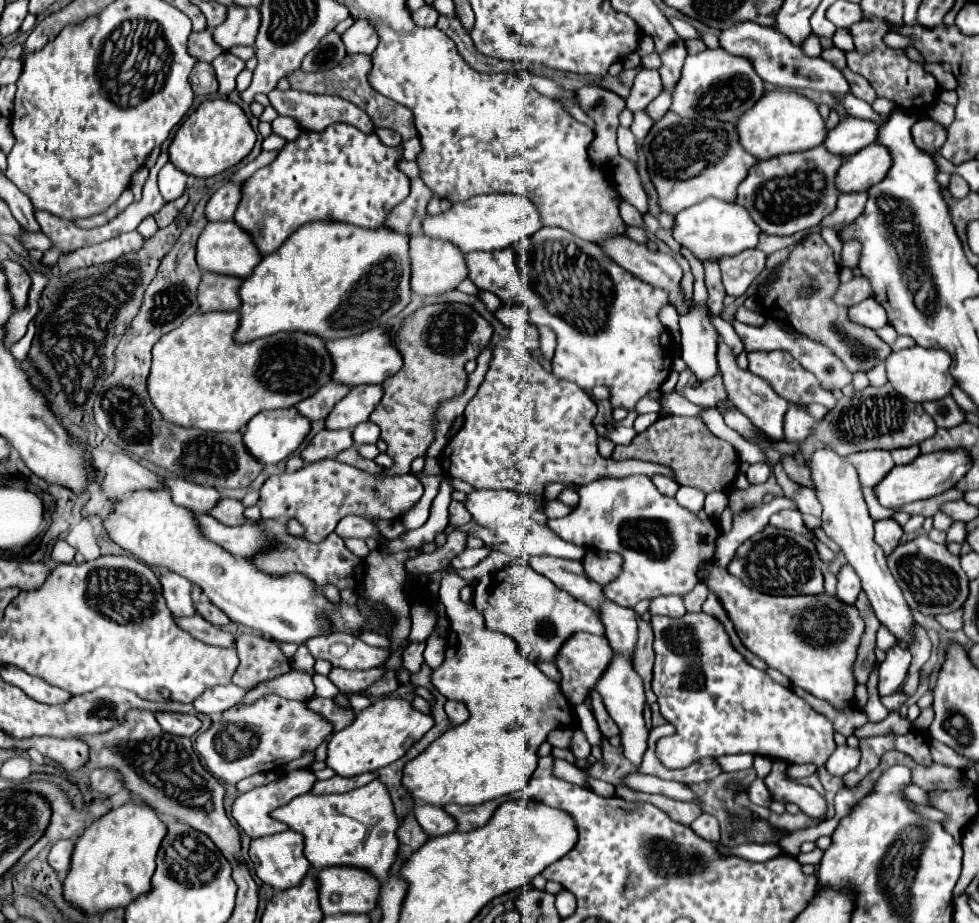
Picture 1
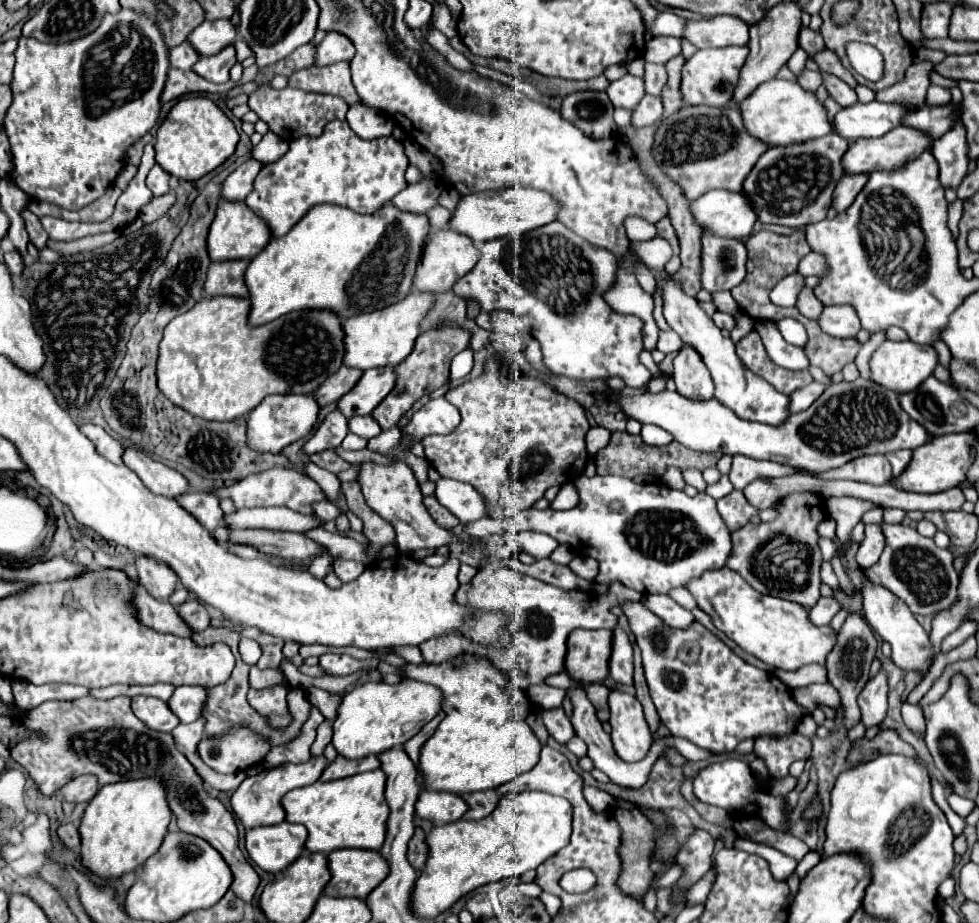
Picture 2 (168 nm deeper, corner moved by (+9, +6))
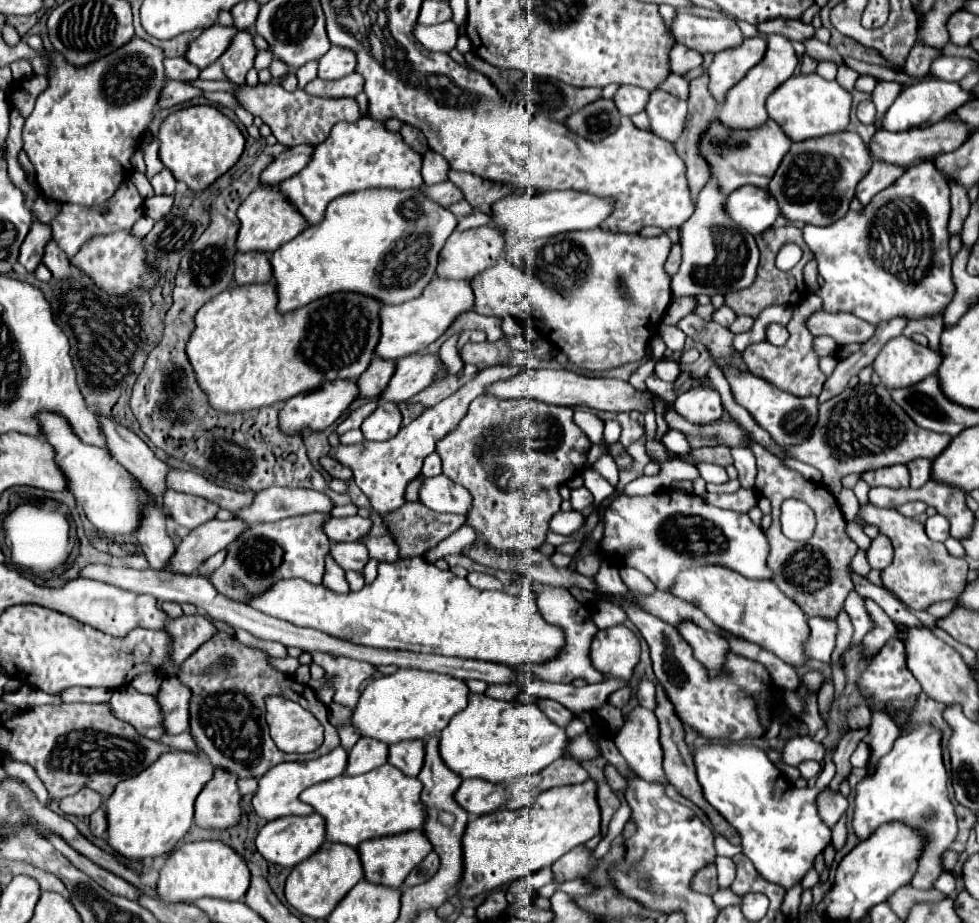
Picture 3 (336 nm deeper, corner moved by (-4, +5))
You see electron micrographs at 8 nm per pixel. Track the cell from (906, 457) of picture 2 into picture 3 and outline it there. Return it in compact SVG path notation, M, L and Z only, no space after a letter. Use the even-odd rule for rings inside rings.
M915 459L907 463L907 469L911 473L911 487L921 487L929 481L931 475L931 461L927 459Z

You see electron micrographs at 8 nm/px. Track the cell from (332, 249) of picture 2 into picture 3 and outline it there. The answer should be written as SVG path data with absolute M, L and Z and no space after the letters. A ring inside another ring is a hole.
M421 189L341 195L329 203L321 223L309 225L271 255L277 311L289 313L341 291L361 293L383 305L415 299L435 277L439 251L455 227L457 217L427 201Z

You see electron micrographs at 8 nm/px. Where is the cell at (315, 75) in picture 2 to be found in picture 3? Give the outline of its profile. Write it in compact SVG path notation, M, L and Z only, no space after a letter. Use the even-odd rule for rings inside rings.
M351 73L343 79L335 79L335 81L321 81L319 77L315 77L313 81L309 81L305 85L305 91L309 95L319 95L319 97L357 97L363 91L363 77L359 77L359 73Z

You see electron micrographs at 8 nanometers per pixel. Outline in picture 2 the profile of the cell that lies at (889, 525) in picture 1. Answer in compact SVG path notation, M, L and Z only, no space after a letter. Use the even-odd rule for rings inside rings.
M868 524L864 534L866 536L860 542L860 548L856 552L856 562L858 562L858 566L862 570L870 568L872 564L876 564L880 554L882 554L882 550L884 550L884 534L882 534L878 524Z

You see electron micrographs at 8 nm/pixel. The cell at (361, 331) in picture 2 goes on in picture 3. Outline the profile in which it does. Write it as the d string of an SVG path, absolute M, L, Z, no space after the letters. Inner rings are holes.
M435 277L435 281L431 281L431 285L427 285L427 289L403 303L403 305L383 305L381 307L381 337L379 343L375 347L375 355L387 361L397 361L401 357L413 355L413 353L421 353L425 351L437 337L441 337L445 333L445 329L453 323L453 319L463 313L469 311L473 307L473 293L469 287L469 281L447 281L441 277Z

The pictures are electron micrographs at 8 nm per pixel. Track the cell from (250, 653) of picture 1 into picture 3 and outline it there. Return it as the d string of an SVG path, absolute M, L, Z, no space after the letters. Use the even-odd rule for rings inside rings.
M219 631L215 637L211 637L207 643L203 643L189 659L185 659L183 673L179 673L179 681L193 691L193 697L191 697L191 733L197 739L199 749L205 753L205 757L209 759L209 763L213 767L229 769L239 779L243 779L243 777L257 777L259 779L271 767L275 767L275 765L279 765L283 761L309 761L309 759L317 759L317 757L333 751L335 747L339 747L339 733L327 721L327 707L317 699L317 693L309 685L301 685L295 679L287 679L287 675L277 671L269 663L269 659L271 657L263 649L243 645L237 637L231 637L229 633ZM221 657L231 657L233 663L229 667L219 667L217 659L221 659ZM267 695L289 697L291 701L297 701L301 707L311 711L317 717L317 721L325 727L325 741L323 741L323 745L319 749L311 751L311 753L305 753L305 755L295 755L295 753L279 751L277 745L273 743L273 739L269 735L269 727L265 723L265 703L263 703L263 697L267 697Z

